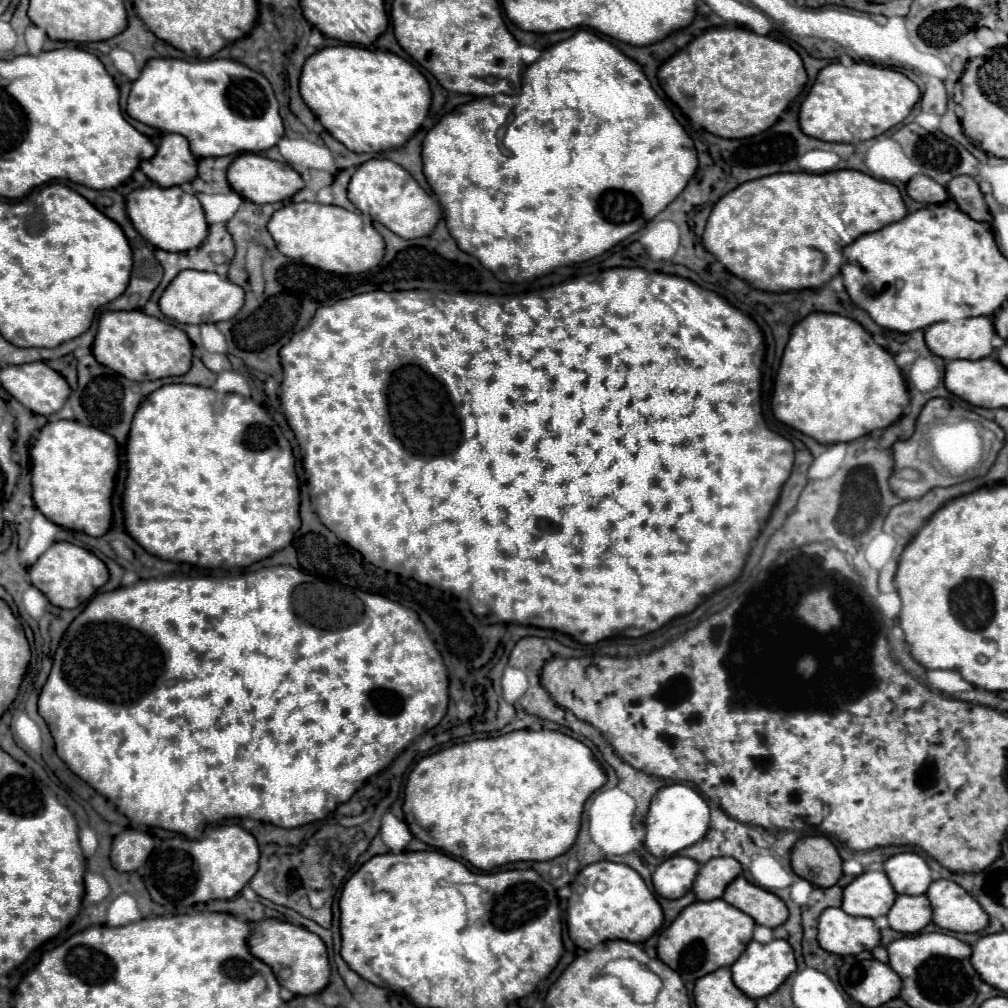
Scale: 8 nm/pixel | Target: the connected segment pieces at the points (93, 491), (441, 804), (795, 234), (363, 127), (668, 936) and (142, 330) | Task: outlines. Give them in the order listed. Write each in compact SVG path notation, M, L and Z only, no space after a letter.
M76 420L48 422L30 448L32 498L54 524L88 536L104 536L112 522L112 492L118 472L118 446L110 434Z
M516 730L498 738L454 744L422 758L408 776L402 810L418 840L464 858L478 870L492 870L512 862L512 854L516 862L544 862L566 854L578 836L584 802L604 784L604 770L580 740L552 730Z
M836 170L826 174L772 174L744 182L722 196L708 216L702 242L728 272L746 280L752 288L764 288L766 292L792 292L828 284L840 272L844 264L844 248L848 244L862 234L880 230L884 224L902 220L906 214L904 200L896 186L858 170Z
M328 46L312 54L302 68L300 94L308 108L318 116L320 124L348 150L352 152L386 152L404 148L404 144L418 132L428 116L432 94L428 80L408 60L380 50L368 50L362 46Z
M720 898L710 902L696 900L678 914L678 918L664 930L664 934L660 932L658 958L666 966L676 970L682 976L682 980L694 982L704 974L710 974L712 970L732 966L732 962L736 962L736 958L746 950L748 942L752 940L754 928L756 922L748 914L736 910Z
M140 310L104 312L98 322L98 334L92 352L102 366L134 382L182 376L192 366L192 342L186 332Z

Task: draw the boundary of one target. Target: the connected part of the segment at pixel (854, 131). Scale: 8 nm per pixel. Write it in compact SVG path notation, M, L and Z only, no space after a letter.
M832 62L820 70L814 86L810 88L810 92L806 94L800 106L800 128L804 130L804 134L826 142L850 142L854 138L870 140L890 130L892 126L900 124L910 114L912 106L918 100L920 100L920 88L902 72L866 62L854 62L852 66L842 66L838 62Z

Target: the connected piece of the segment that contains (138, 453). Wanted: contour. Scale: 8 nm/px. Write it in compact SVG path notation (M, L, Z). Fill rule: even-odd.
M168 384L152 392L136 410L132 420L132 430L126 444L126 460L128 460L128 476L126 476L126 490L124 490L124 520L128 534L150 554L172 560L172 562L188 562L200 568L214 568L214 566L232 566L242 564L248 566L256 560L262 560L266 556L272 556L274 552L286 548L292 542L294 532L301 527L300 508L300 484L295 471L295 456L288 440L282 436L280 426L266 414L266 410L256 404L252 398L240 396L240 394L226 394L222 398L222 410L218 412L214 408L216 404L216 392L212 388L204 386L192 386L192 384Z

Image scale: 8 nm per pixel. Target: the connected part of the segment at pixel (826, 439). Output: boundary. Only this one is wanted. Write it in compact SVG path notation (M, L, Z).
M814 312L792 328L792 336L786 344L774 386L776 420L792 426L820 444L838 444L852 442L874 430L892 426L902 416L902 410L908 406L908 402L908 388L892 354L878 346L858 322L840 314Z

